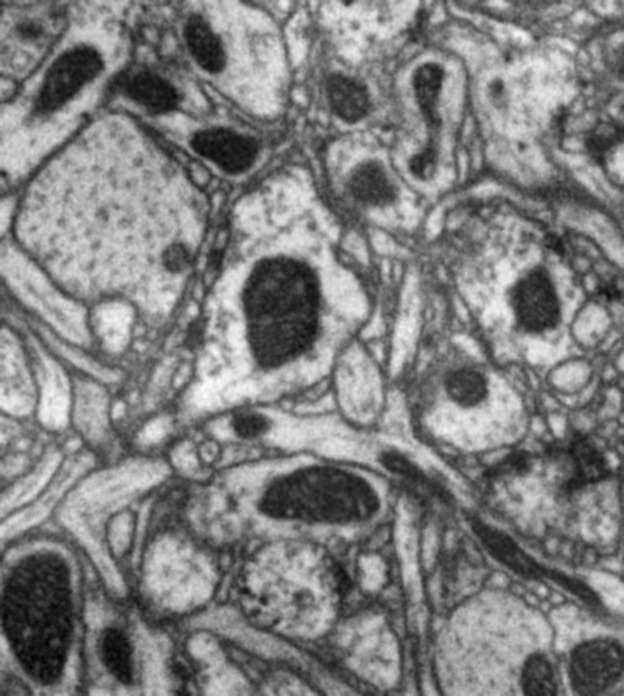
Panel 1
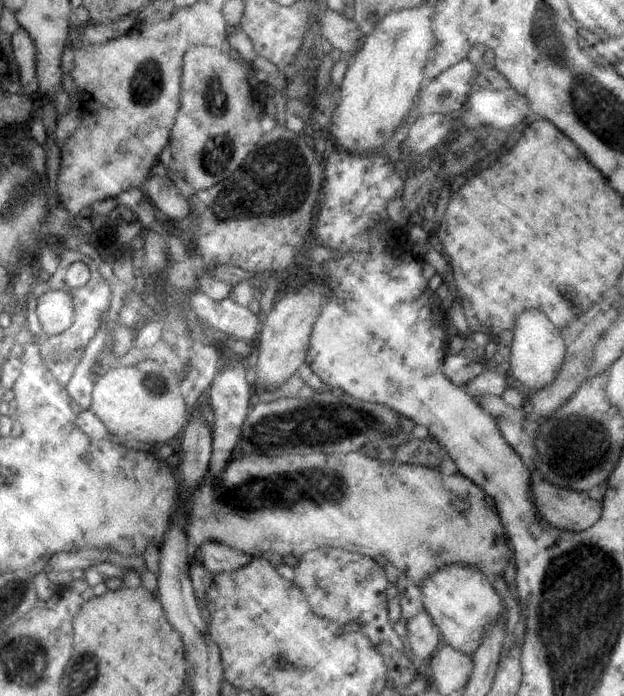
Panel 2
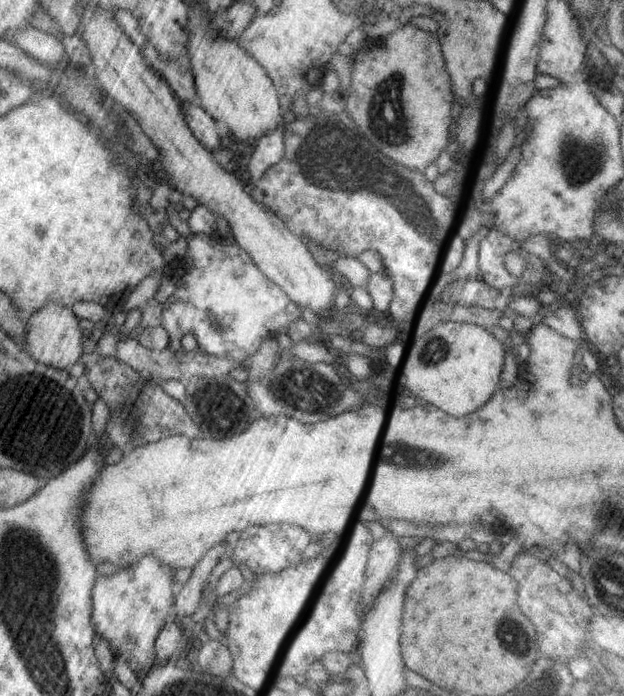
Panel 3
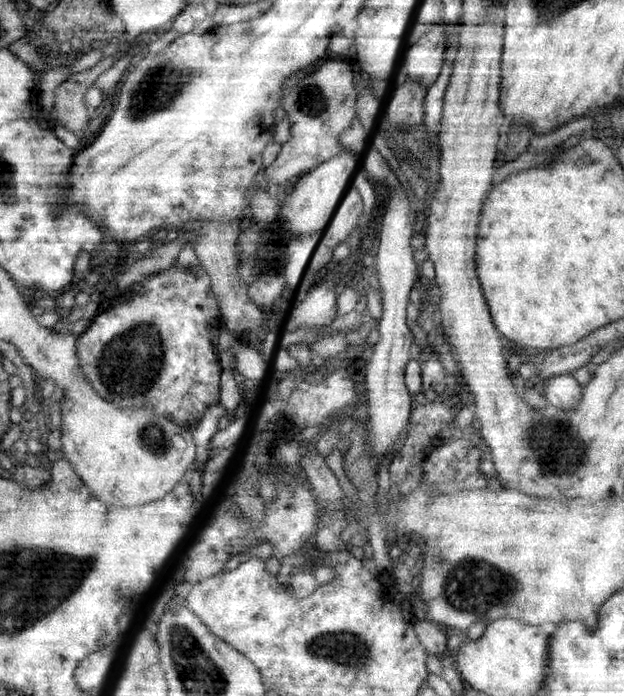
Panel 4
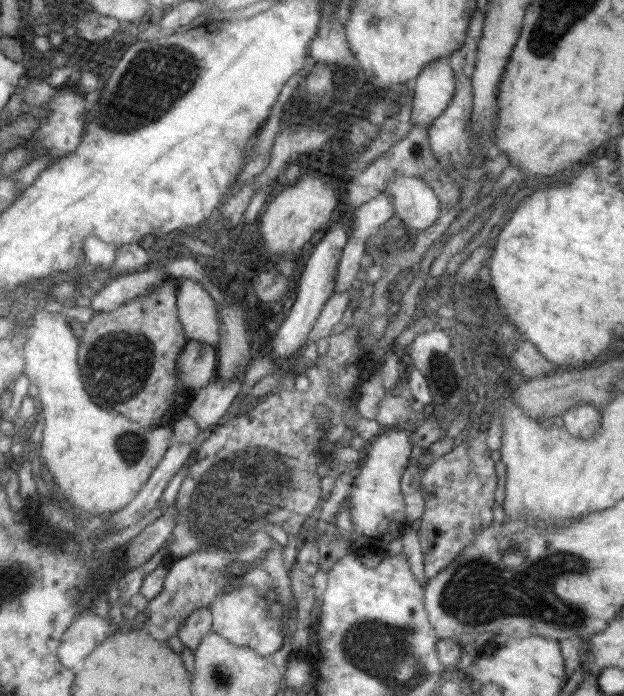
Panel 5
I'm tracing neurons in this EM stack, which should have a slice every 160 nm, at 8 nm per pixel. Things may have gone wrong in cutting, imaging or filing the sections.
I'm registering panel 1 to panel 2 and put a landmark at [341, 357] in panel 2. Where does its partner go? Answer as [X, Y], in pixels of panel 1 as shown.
[291, 362]

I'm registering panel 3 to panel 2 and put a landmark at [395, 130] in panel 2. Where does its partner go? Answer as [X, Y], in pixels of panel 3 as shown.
[204, 98]

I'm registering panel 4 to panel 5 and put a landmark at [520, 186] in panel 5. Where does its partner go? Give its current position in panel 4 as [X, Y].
[509, 181]

